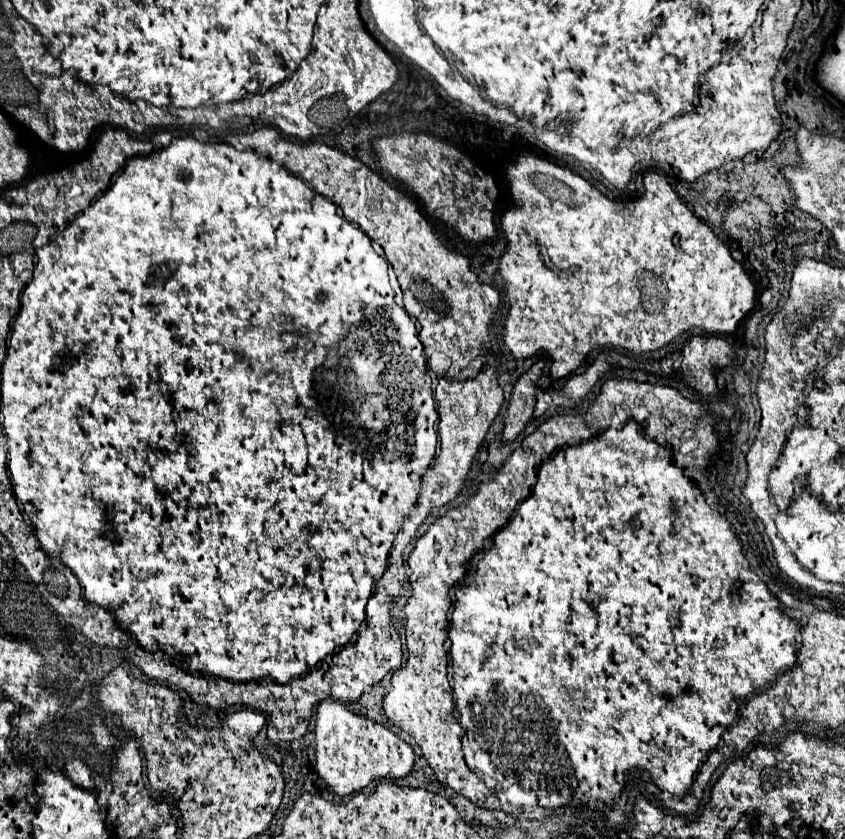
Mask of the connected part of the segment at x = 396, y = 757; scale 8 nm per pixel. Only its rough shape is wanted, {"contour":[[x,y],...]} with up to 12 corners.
{"contour":[[339,701],[317,709],[317,773],[345,797],[413,769],[413,747]]}

